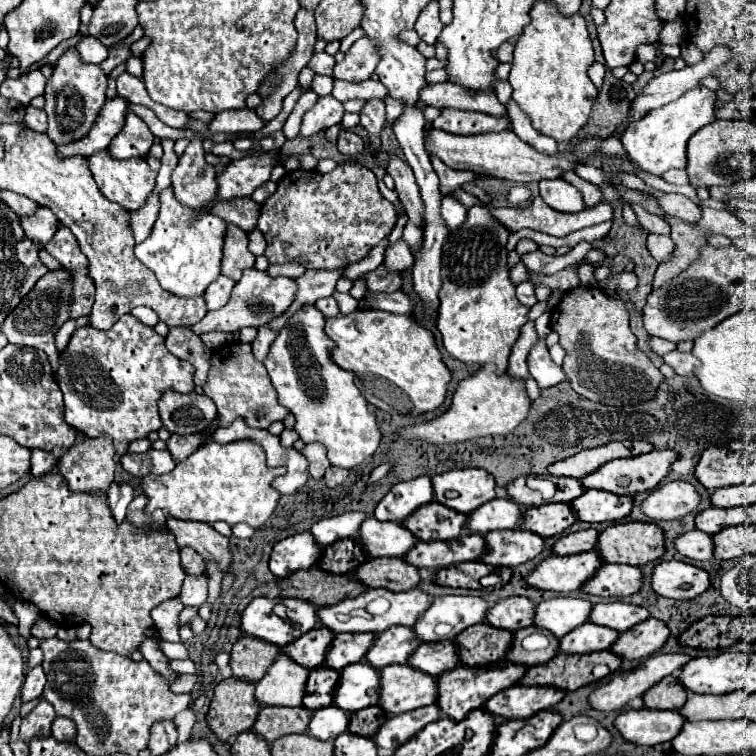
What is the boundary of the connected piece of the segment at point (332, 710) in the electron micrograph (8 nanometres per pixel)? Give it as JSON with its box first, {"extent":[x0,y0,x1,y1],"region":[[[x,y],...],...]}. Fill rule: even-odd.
{"extent":[308,705,350,741],"region":[[[330,705],[314,711],[312,725],[308,725],[308,733],[316,739],[332,741],[344,731],[348,731],[348,723],[350,723],[350,713],[344,709],[338,709],[336,705]]]}

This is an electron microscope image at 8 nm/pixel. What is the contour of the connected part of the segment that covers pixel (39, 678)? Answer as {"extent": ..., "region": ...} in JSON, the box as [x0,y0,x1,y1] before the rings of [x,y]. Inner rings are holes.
{"extent":[22,665,46,701],"region":[[[40,665],[32,667],[26,675],[24,685],[22,685],[22,701],[32,701],[32,699],[40,697],[44,685],[46,685],[46,677],[44,677],[42,667]]]}

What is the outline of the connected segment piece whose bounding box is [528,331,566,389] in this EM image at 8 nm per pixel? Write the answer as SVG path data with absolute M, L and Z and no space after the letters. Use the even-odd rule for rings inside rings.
M540 331L540 345L536 345L536 349L532 349L532 353L528 355L530 375L536 379L536 383L542 389L544 387L554 387L554 385L558 385L566 379L566 373L562 371L562 367L558 367L550 359L548 347L544 345L544 337L546 337L546 331Z

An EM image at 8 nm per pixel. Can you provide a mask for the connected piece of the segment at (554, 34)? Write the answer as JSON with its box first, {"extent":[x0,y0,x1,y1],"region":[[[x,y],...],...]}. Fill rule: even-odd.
{"extent":[508,1,598,143],"region":[[[538,1],[530,11],[530,23],[524,27],[524,31],[516,43],[512,71],[508,77],[508,83],[514,89],[512,99],[530,117],[532,127],[536,131],[556,139],[558,143],[570,143],[572,139],[578,137],[580,129],[588,121],[590,109],[592,109],[596,95],[598,95],[598,89],[594,87],[594,83],[586,75],[586,69],[592,63],[594,63],[594,51],[592,51],[592,43],[590,43],[582,15],[576,13],[572,17],[564,17],[562,13],[558,13],[558,9],[552,3]]]}

